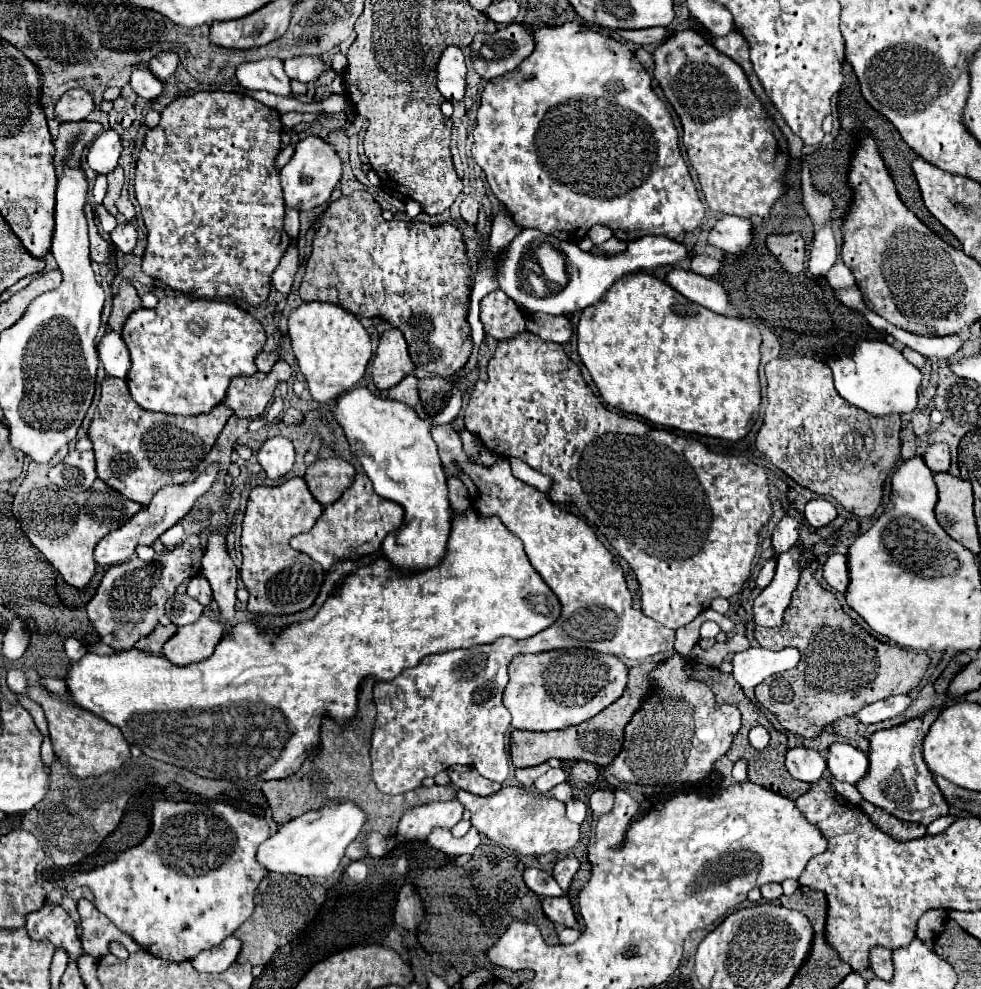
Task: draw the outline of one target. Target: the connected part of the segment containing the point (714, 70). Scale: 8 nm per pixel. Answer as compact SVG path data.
M679 30L667 36L667 40L653 52L655 72L653 76L661 84L669 104L675 108L683 124L683 144L687 148L687 158L695 172L699 174L699 184L705 200L713 212L733 214L733 216L767 216L775 200L783 194L783 174L787 168L785 140L767 116L761 102L755 98L747 76L741 72L729 56L717 52L707 44L695 30Z

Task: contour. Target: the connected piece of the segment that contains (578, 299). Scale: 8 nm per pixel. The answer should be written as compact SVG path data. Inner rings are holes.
M523 230L503 252L501 252L501 260L497 266L497 278L499 278L499 288L511 296L511 300L517 304L517 308L527 310L529 314L551 314L551 316L569 316L575 312L581 312L589 306L593 306L595 302L601 300L601 296L605 294L605 290L619 280L621 276L629 274L629 272L637 272L637 270L651 270L657 266L665 266L665 264L675 264L683 258L687 258L687 248L675 240L667 240L665 236L645 236L643 240L635 240L629 244L629 248L621 254L613 254L613 256L597 256L593 252L583 252L579 246L575 246L573 242L561 242L553 236L547 236L539 230ZM537 242L551 242L563 256L565 256L565 272L567 272L567 284L563 288L553 290L553 284L549 282L549 290L547 292L535 292L531 286L531 280L527 280L523 276L523 266L521 262L525 258L533 256L533 244Z

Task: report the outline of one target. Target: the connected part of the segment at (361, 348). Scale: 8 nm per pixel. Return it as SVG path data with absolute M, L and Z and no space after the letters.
M307 302L289 314L287 326L301 374L305 376L315 400L333 400L335 396L353 390L353 386L363 378L373 350L367 330L351 312L329 302Z

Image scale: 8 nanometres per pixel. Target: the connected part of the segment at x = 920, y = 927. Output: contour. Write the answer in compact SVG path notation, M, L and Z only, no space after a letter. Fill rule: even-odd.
M927 910L917 922L917 938L923 942L931 942L941 930L943 922L947 920L947 910Z

